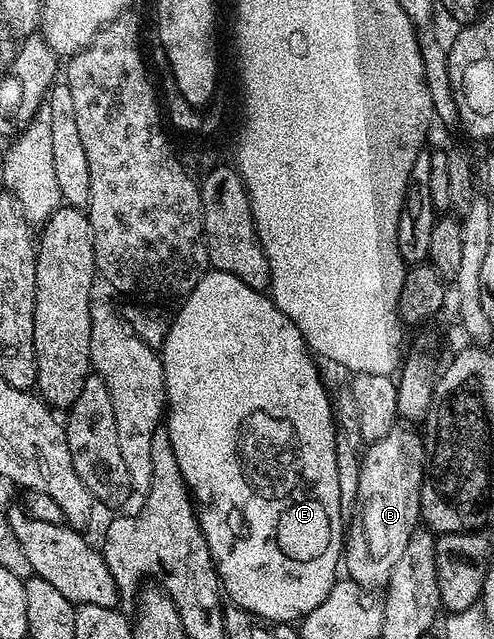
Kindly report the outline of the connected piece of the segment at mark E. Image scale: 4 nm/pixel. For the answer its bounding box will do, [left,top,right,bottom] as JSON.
[161,269,345,623]

